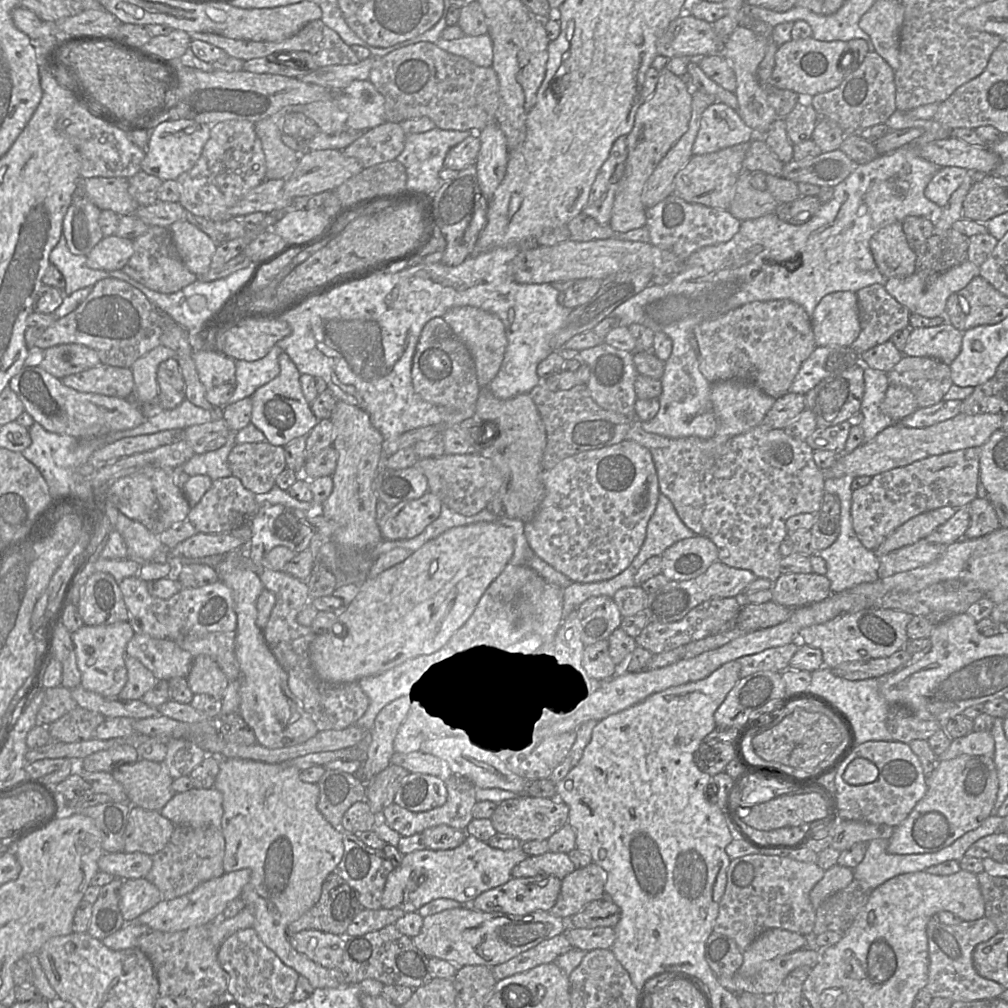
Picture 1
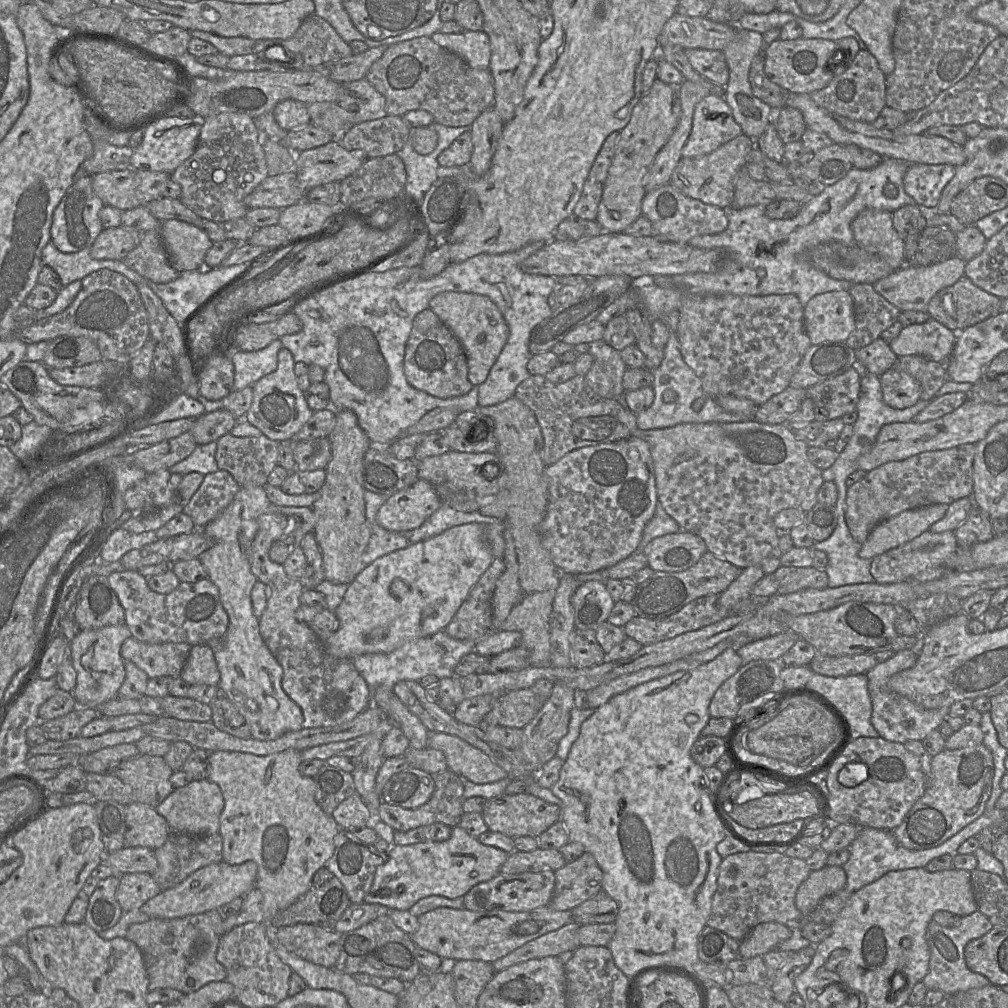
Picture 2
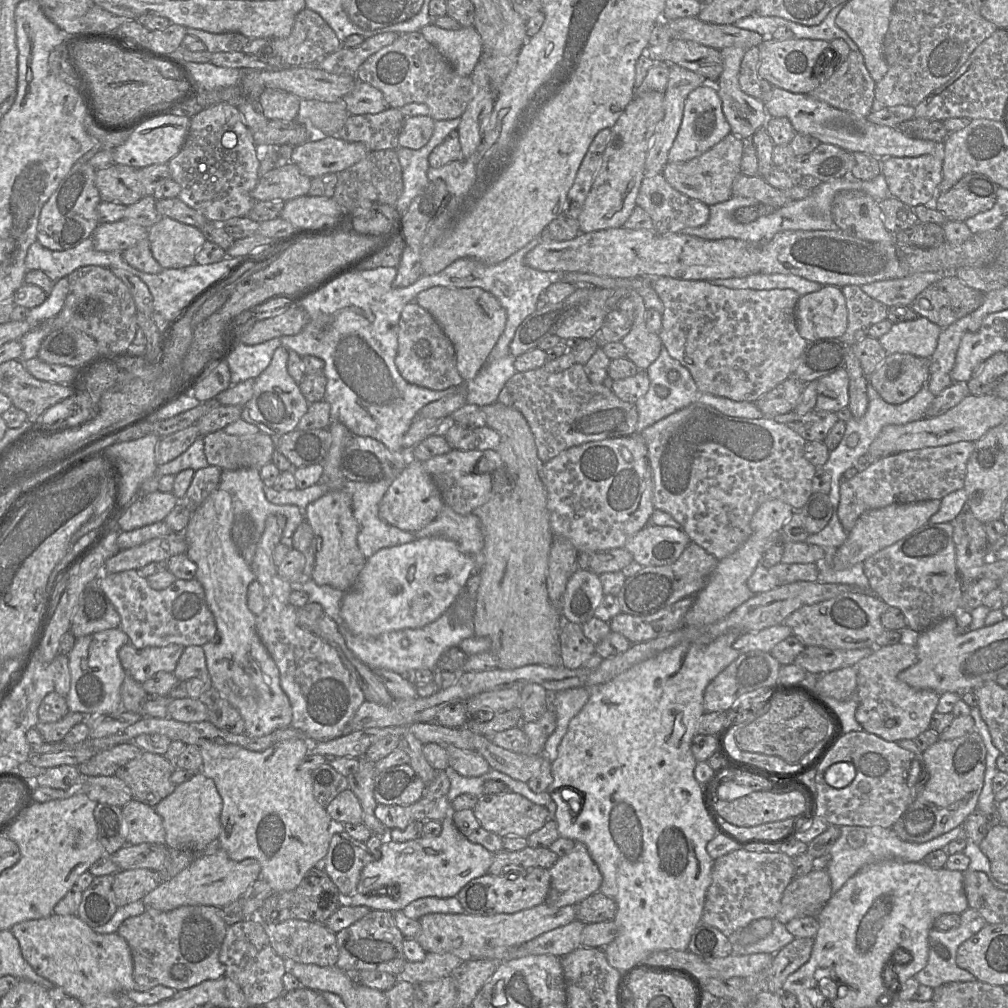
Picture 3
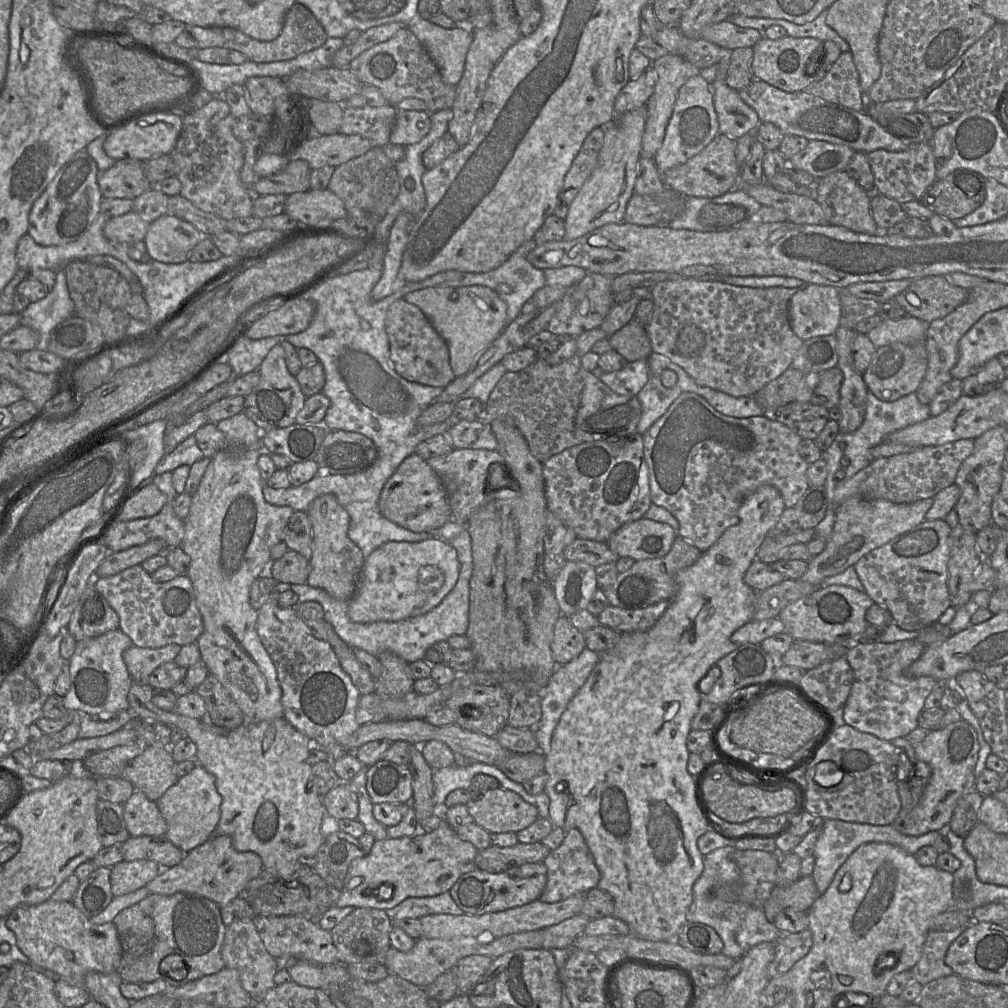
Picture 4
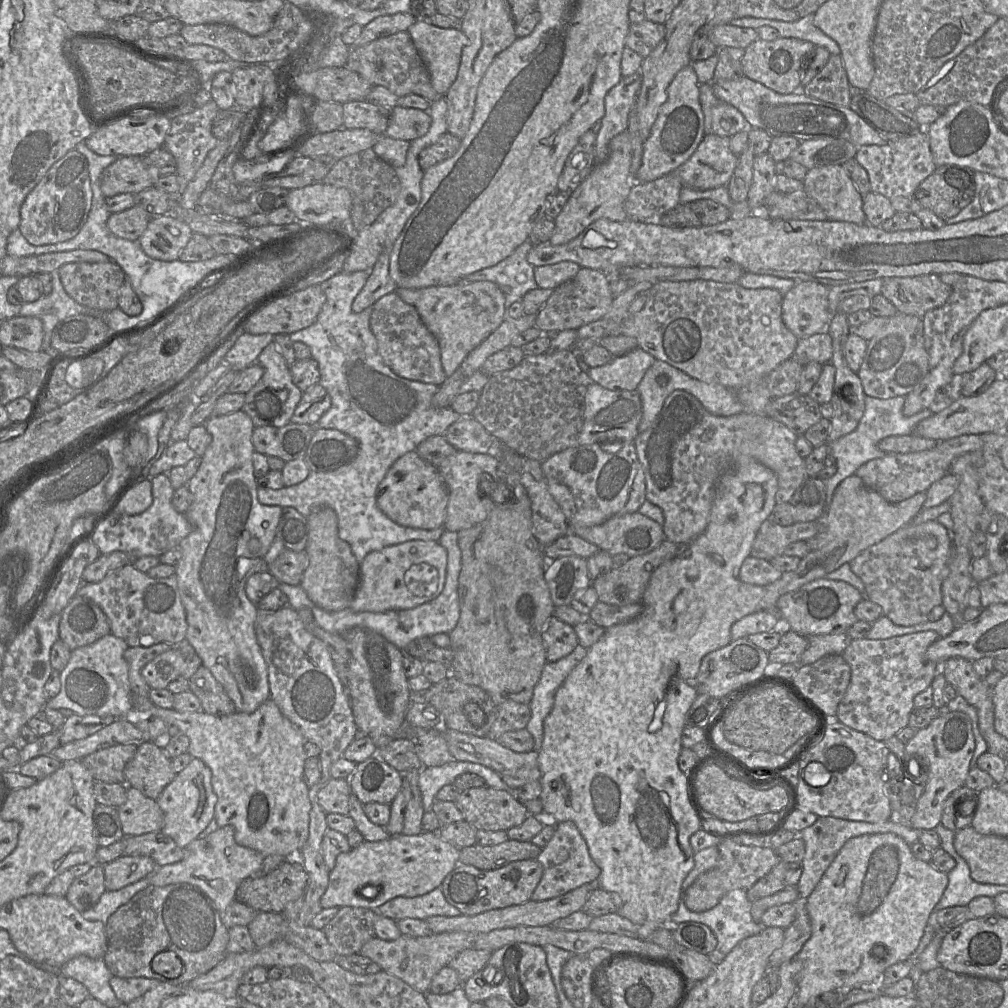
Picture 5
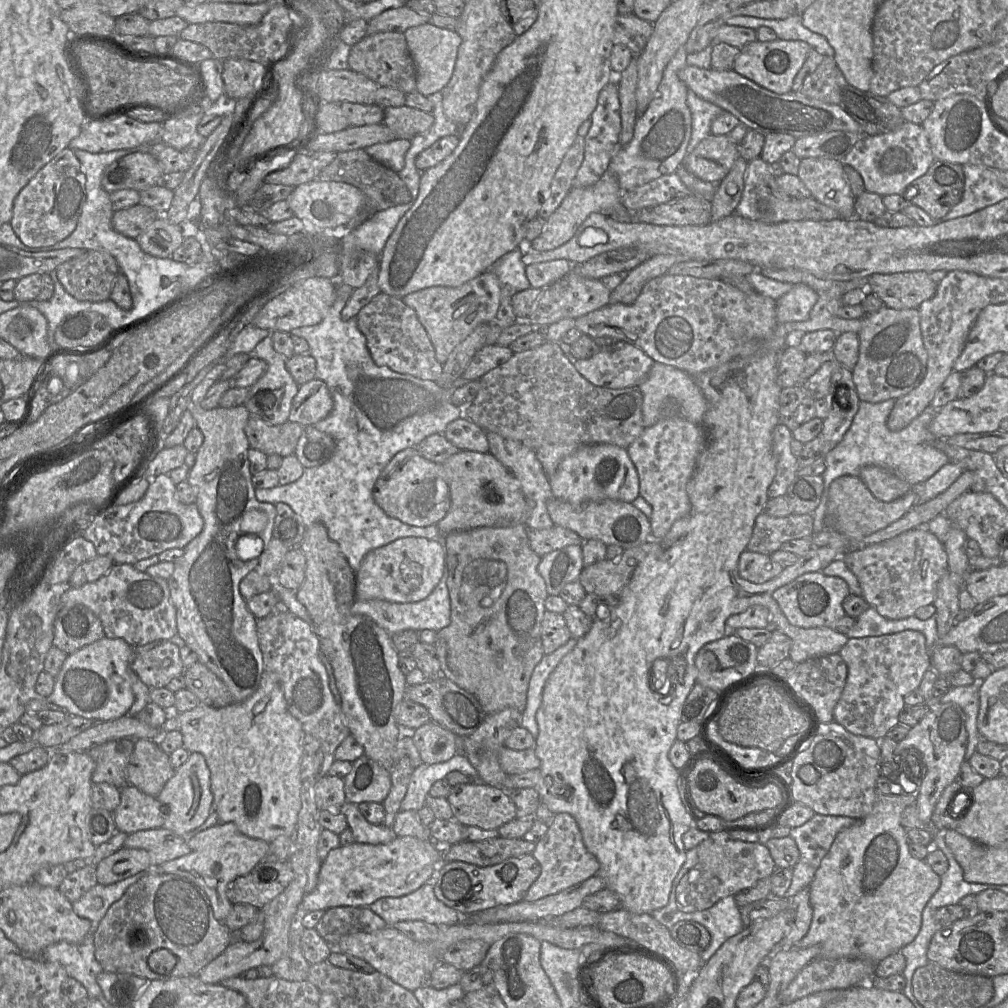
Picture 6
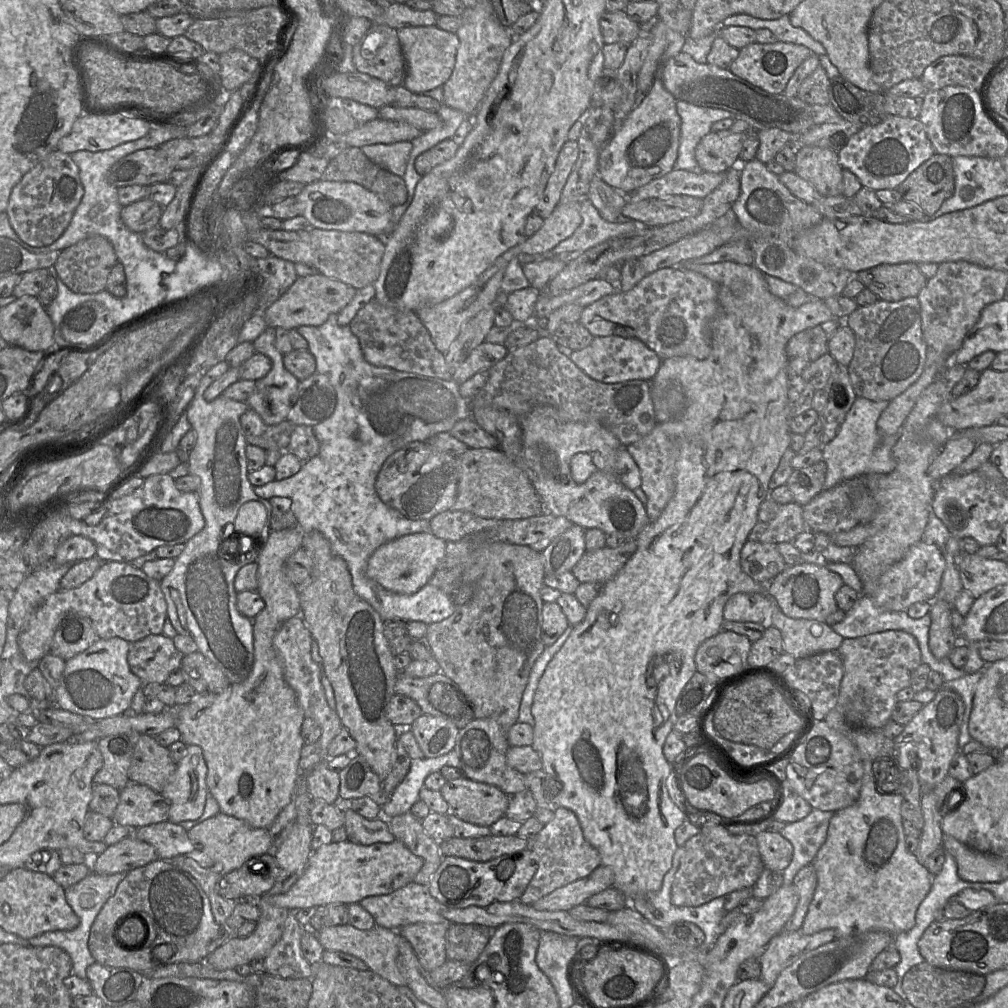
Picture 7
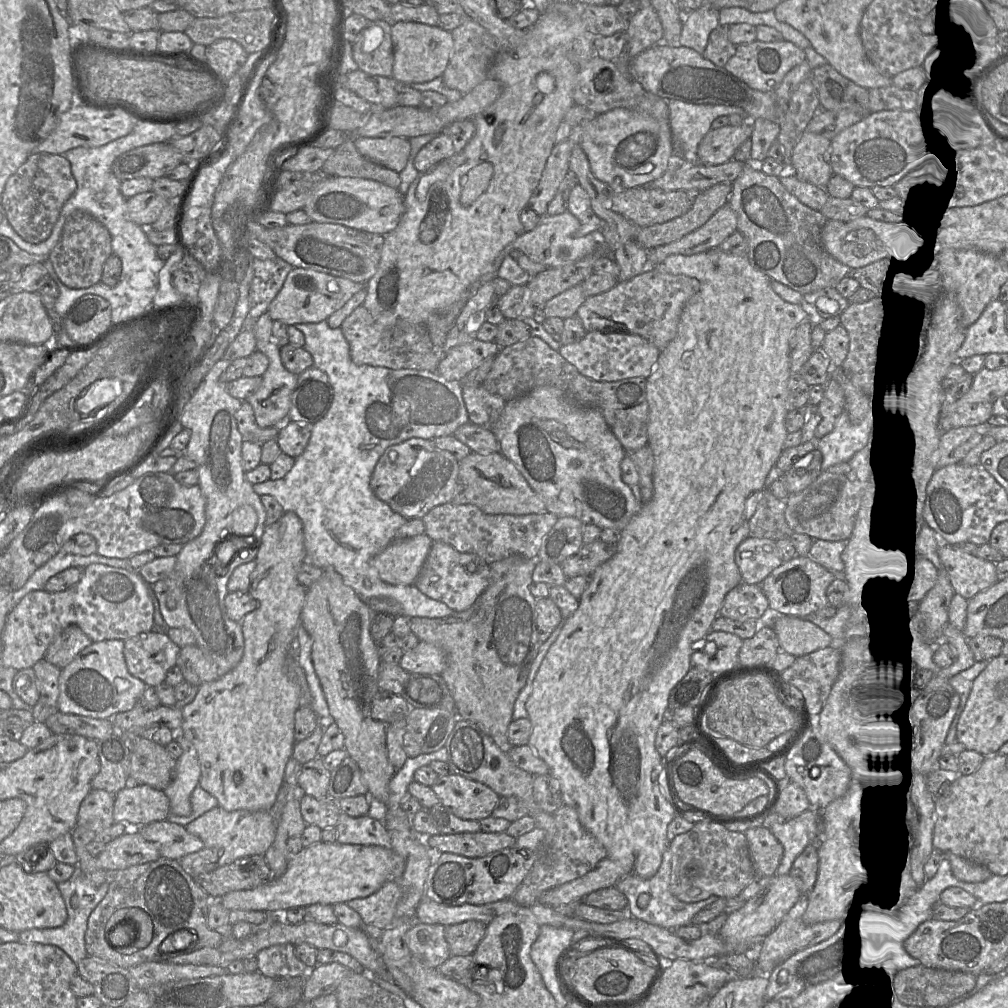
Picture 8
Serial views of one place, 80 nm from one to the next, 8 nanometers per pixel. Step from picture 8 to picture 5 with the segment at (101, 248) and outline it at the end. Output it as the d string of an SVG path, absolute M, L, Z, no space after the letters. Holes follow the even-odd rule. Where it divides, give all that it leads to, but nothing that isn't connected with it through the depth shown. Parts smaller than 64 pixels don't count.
M112 260L67 263L58 272L66 293L79 304L97 310L118 307L119 290L125 282L125 273Z

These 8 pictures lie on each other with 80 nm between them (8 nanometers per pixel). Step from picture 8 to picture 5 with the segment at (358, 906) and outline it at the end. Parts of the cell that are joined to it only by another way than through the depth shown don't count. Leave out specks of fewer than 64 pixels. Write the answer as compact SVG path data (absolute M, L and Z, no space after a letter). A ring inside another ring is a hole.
M440 887L416 897L396 897L373 909L394 921L411 918L426 920L433 916L460 916L461 912L445 899Z

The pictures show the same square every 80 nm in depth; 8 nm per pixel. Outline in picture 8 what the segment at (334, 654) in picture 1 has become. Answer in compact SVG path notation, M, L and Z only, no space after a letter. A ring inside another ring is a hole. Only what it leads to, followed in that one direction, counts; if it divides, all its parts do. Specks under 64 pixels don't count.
M425 533L396 539L371 559L371 566L388 584L414 585L432 544Z

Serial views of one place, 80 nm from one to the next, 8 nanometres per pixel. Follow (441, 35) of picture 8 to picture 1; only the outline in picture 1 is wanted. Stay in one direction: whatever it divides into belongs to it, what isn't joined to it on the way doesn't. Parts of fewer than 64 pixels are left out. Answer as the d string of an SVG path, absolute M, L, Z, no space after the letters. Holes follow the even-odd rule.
M488 34L464 35L453 40L445 40L441 37L435 44L449 53L468 59L477 66L490 67L492 65L493 42Z

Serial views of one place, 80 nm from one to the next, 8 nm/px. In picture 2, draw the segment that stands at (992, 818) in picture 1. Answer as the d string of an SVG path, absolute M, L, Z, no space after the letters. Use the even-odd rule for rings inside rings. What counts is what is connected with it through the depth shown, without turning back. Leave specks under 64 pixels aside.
M982 815L941 845L925 850L909 850L901 846L895 839L892 831L870 827L860 828L856 838L848 847L850 852L849 859L842 866L847 876L845 889L850 893L854 893L862 887L878 880L888 872L913 868L926 869L926 865L936 857L945 854L954 857L958 854L957 850L964 841L968 838L975 837L980 831L989 826L992 826L992 821L987 816Z

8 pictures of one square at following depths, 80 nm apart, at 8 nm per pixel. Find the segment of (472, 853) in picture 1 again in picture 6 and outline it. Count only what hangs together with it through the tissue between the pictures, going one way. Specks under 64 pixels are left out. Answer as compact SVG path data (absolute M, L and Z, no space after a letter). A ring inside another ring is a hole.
M396 836L394 840L382 844L354 842L332 849L322 861L316 888L306 894L300 908L309 911L326 911L339 906L368 907L385 897L400 897L410 894L422 885L435 879L435 872L444 861L444 846L433 839L421 840L412 836Z

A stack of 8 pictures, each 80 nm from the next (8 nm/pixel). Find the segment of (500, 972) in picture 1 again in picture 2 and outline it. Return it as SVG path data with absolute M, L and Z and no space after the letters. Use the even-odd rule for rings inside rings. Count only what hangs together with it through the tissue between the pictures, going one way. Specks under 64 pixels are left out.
M571 920L557 930L525 943L493 962L492 966L495 973L531 959L558 956L567 951L574 951L580 946L578 940L579 927L580 925Z

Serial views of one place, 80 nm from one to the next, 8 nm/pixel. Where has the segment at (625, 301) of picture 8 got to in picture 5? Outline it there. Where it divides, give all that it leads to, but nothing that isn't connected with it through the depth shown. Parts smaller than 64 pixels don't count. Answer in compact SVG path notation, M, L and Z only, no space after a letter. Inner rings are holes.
M710 280L690 281L659 281L652 285L647 293L647 301L641 311L635 314L628 314L620 321L603 317L597 321L586 324L577 329L577 339L602 338L606 336L626 335L637 340L638 347L651 354L655 359L664 361L671 366L685 372L689 376L706 382L717 383L732 391L738 391L765 378L779 364L794 355L798 344L798 338L785 326L782 319L783 294L771 288L748 289L736 283L723 283Z

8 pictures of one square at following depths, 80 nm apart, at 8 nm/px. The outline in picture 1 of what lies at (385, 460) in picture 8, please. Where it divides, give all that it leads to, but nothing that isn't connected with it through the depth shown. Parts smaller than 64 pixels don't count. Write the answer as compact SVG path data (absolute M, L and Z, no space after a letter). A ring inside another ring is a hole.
M430 491L419 499L397 504L378 521L383 539L405 540L416 537L439 517L441 508L441 500Z

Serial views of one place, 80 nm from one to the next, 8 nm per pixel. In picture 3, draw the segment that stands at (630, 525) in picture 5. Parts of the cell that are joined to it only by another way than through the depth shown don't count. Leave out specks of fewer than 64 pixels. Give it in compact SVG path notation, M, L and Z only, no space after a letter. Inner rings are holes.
M649 523L627 540L624 549L642 566L662 566L674 563L690 542L682 529Z

